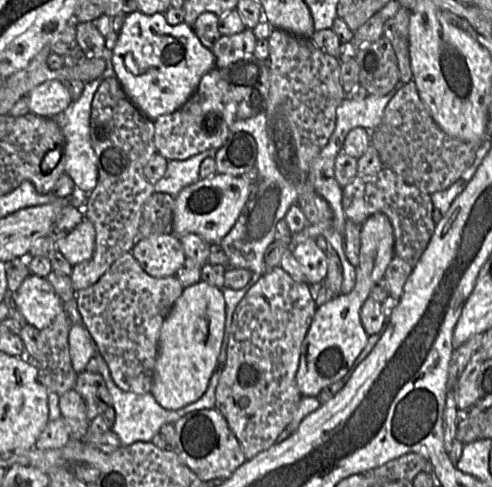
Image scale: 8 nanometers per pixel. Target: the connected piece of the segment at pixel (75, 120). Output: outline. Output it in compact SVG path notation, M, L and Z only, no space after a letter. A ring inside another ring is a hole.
M104 47L102 50L102 58L106 63L104 72L96 79L86 82L81 96L77 100L72 101L63 112L54 117L50 117L54 118L65 138L64 155L66 155L66 164L64 172L72 178L75 183L76 190L80 194L91 193L96 187L98 181L97 158L90 139L90 116L92 100L102 81L108 77L115 76L111 50Z

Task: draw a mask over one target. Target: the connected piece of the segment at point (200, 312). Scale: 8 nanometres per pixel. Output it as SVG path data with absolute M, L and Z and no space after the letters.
M199 281L184 288L160 331L151 393L165 409L176 410L205 393L220 354L226 319L226 303L220 288Z

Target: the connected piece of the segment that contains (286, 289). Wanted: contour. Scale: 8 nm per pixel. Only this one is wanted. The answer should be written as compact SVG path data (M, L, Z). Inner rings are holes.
M279 266L268 268L236 306L229 335L227 359L216 388L215 407L225 417L247 460L276 443L278 435L288 426L298 409L302 394L297 386L296 373L302 343L316 308L310 285L295 281Z

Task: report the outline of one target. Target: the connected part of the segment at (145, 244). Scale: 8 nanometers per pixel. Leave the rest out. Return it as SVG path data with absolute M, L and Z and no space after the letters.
M151 234L140 239L131 253L150 276L175 276L184 264L186 255L180 237L175 234Z

